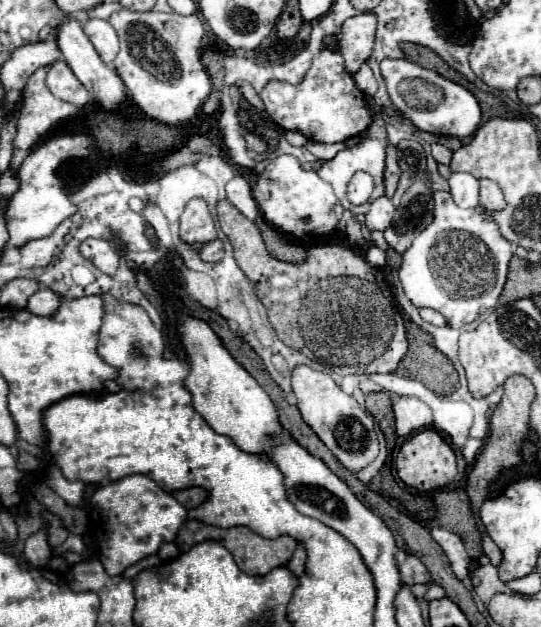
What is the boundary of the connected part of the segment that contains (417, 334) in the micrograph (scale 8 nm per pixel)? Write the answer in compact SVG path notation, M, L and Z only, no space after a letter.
M406 320L408 332L408 354L400 362L398 374L420 380L436 394L452 394L458 386L458 374L452 362L432 346L430 336L416 324Z

